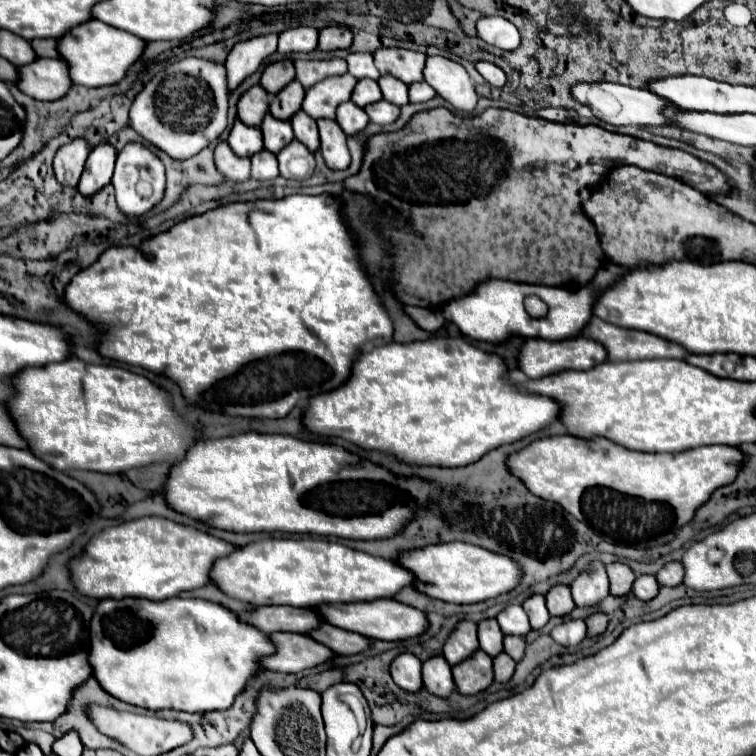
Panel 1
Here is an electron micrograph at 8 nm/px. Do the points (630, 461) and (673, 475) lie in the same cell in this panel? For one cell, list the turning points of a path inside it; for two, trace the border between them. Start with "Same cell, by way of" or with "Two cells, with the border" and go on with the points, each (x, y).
Same cell, by way of (673, 485)

